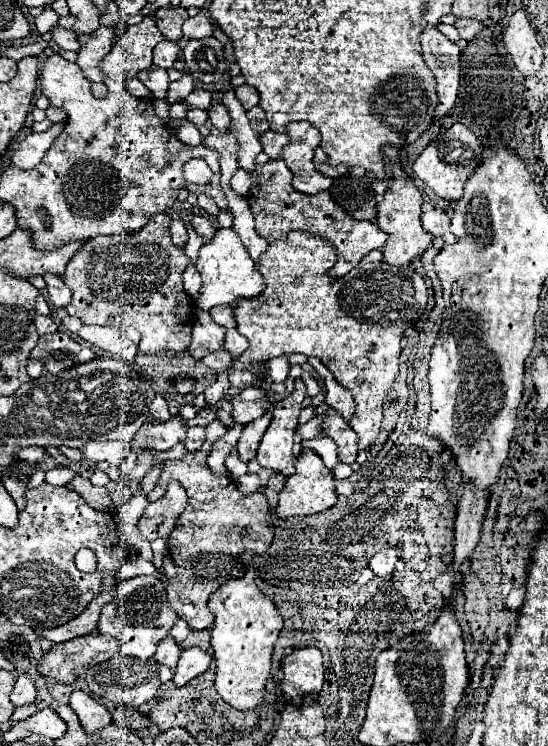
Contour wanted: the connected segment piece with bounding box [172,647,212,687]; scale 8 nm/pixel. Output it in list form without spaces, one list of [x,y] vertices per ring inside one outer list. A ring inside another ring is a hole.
[[[198,647],[184,649],[182,655],[180,655],[180,659],[178,659],[178,665],[176,665],[176,671],[174,671],[174,679],[172,681],[178,687],[186,685],[190,679],[194,679],[200,673],[204,673],[208,669],[210,661],[212,661],[212,657],[206,651],[198,649]]]

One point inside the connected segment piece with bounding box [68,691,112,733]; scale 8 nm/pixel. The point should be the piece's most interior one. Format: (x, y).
(93, 716)

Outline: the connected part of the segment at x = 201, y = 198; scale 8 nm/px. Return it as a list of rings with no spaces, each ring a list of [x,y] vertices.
[[[198,195],[198,207],[204,211],[204,213],[208,213],[208,215],[218,215],[218,207],[216,207],[216,203],[214,203],[214,199],[210,199],[208,195]]]

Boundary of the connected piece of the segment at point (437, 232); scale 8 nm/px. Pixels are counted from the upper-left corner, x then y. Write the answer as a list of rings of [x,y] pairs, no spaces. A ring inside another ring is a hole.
[[[430,209],[422,213],[422,227],[428,231],[432,237],[440,237],[444,241],[450,239],[450,217],[442,209]]]

